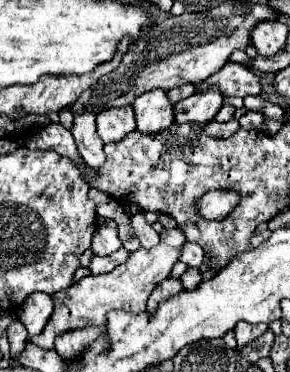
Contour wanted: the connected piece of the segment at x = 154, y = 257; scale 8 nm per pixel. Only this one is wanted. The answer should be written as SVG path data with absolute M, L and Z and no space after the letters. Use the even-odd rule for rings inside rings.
M175 226L171 230L161 230L159 234L159 244L151 250L135 250L129 254L127 262L123 262L119 268L115 268L109 274L101 276L87 276L81 282L73 284L71 288L65 288L63 292L57 292L53 296L53 314L43 328L39 336L33 336L31 342L51 350L53 342L59 334L75 330L75 328L85 328L85 326L105 326L105 314L109 310L129 310L129 312L145 312L147 298L153 292L153 288L165 280L171 274L171 268L175 262L179 262L181 248L187 242L183 228Z

